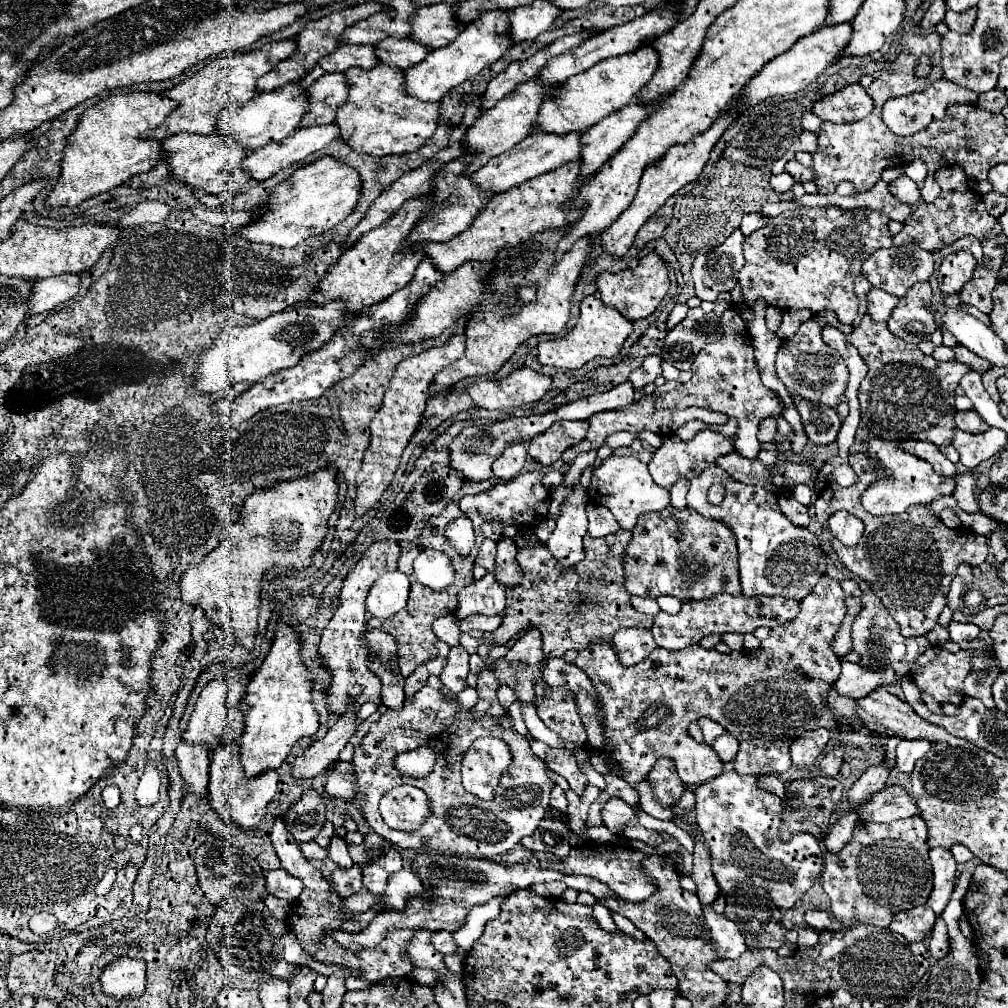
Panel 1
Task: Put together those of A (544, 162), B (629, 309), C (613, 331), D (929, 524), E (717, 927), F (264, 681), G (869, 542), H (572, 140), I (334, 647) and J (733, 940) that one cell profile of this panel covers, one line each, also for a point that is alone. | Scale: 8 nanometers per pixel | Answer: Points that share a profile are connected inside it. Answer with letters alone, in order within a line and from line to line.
A H
B
C
D G
E J
F
I

